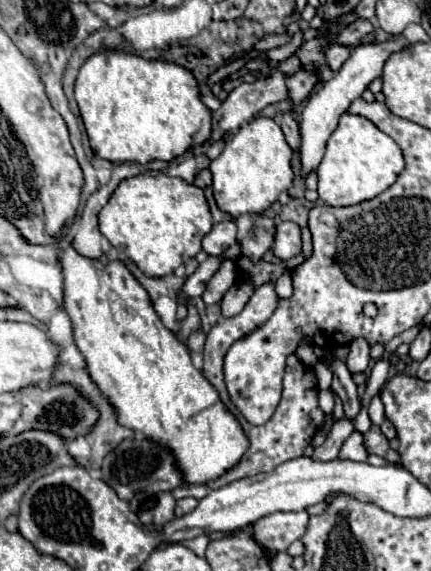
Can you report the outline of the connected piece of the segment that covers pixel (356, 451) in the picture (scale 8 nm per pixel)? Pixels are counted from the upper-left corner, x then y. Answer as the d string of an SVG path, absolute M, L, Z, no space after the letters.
M353 431L353 435L343 443L339 457L341 459L351 459L351 461L367 461L369 453L363 445L363 435L359 431Z

